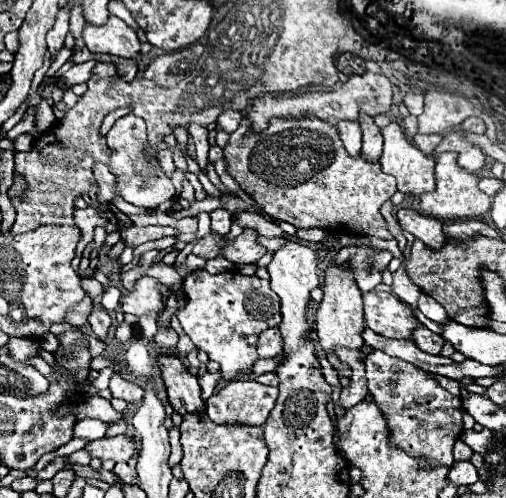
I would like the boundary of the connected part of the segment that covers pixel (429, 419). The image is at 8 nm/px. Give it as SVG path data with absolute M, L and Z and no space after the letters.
M373 350L365 364L369 394L389 422L391 446L409 452L409 456L419 458L425 466L451 466L453 444L463 432L461 400L441 388L431 374L405 360L391 358L381 350Z

